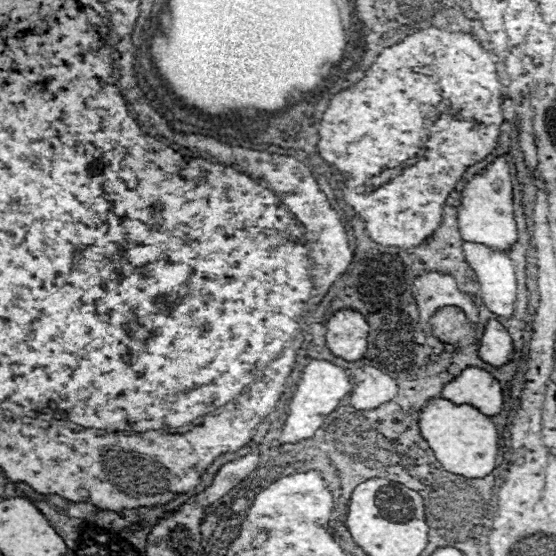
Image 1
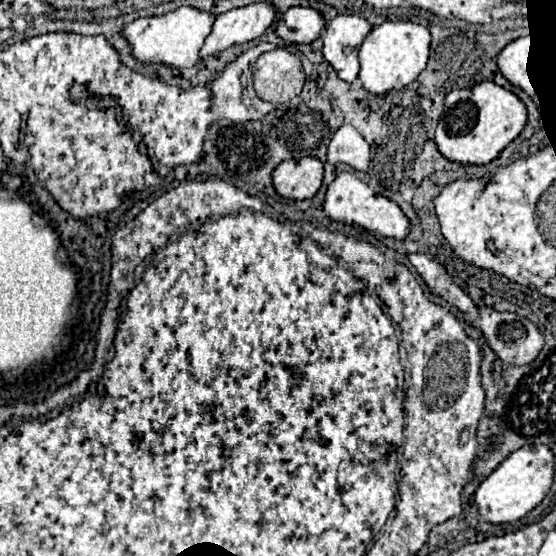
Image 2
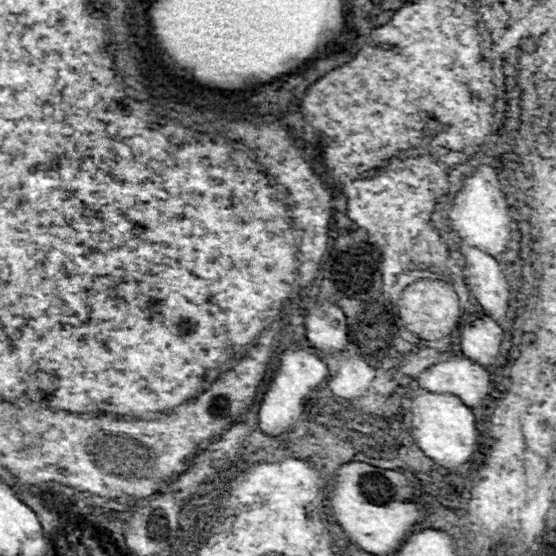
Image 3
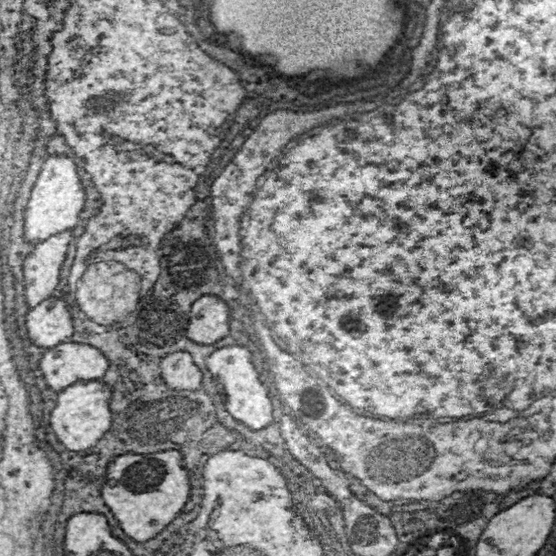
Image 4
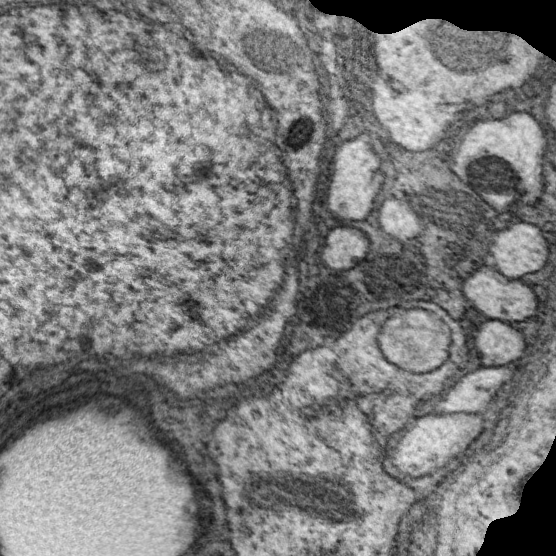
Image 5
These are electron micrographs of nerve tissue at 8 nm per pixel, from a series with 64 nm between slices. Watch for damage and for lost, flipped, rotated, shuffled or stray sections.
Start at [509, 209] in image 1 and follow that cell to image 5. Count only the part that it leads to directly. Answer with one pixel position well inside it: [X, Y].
[423, 450]

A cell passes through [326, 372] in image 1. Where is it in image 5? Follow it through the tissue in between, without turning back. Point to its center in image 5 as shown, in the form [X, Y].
[358, 179]

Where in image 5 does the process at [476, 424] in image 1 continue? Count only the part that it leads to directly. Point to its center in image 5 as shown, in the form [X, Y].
[521, 248]

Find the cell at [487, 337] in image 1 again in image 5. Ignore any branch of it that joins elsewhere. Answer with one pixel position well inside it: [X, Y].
[500, 343]

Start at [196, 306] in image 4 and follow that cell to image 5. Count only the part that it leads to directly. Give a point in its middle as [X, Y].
[345, 246]

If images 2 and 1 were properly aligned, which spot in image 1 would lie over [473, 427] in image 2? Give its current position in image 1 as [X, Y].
[90, 501]

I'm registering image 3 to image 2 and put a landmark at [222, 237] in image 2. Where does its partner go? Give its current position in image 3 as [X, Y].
[270, 241]

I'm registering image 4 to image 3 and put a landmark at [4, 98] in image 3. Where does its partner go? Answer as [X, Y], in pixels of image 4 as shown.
[546, 107]

